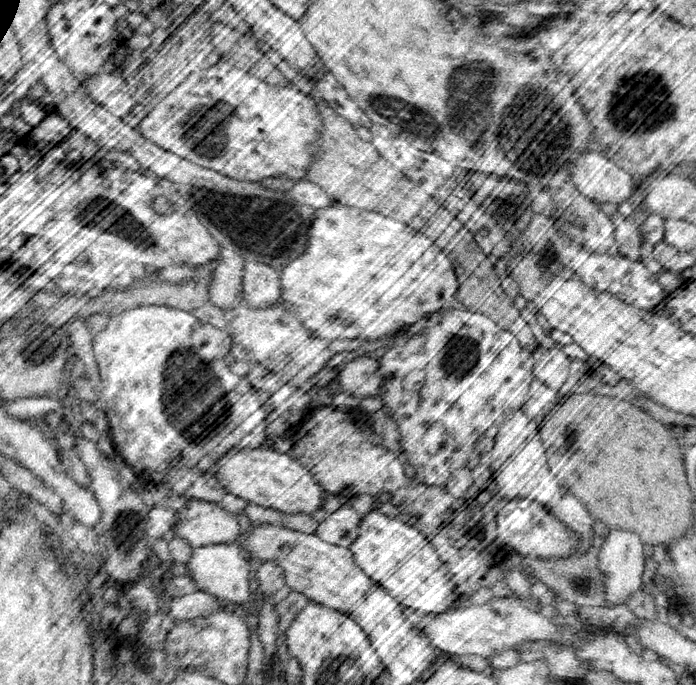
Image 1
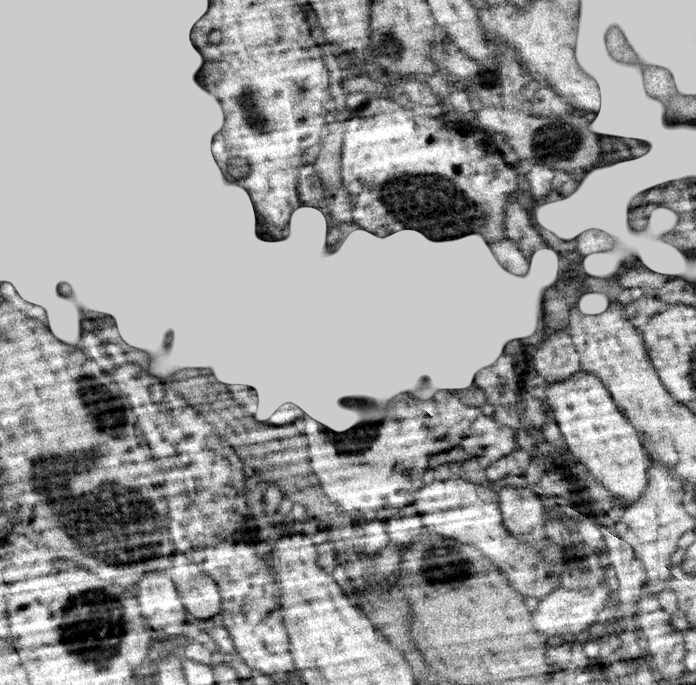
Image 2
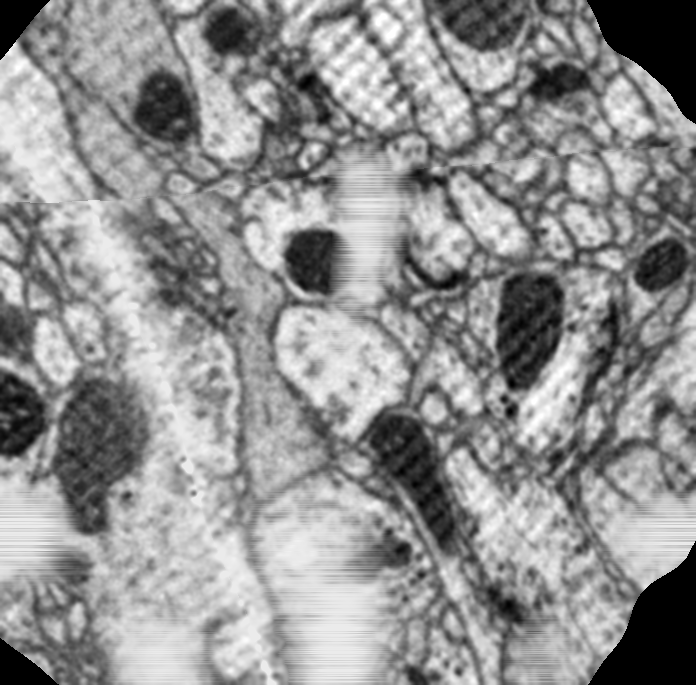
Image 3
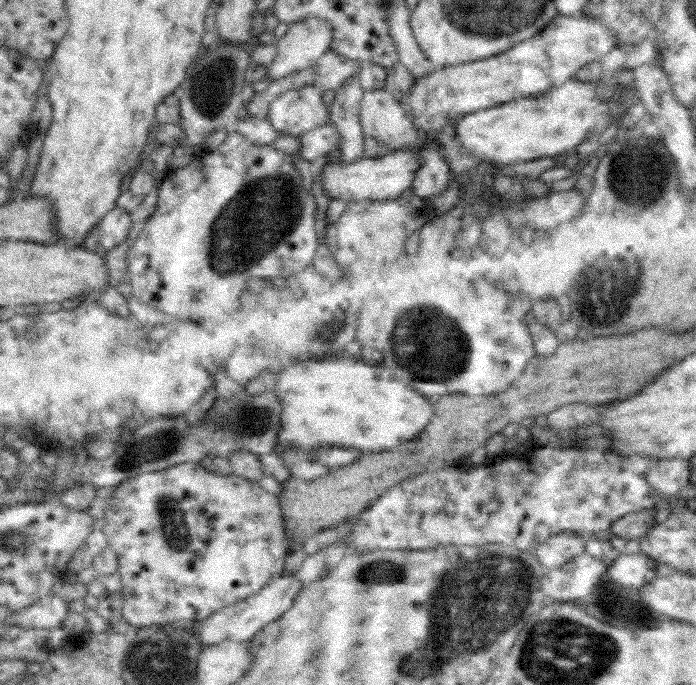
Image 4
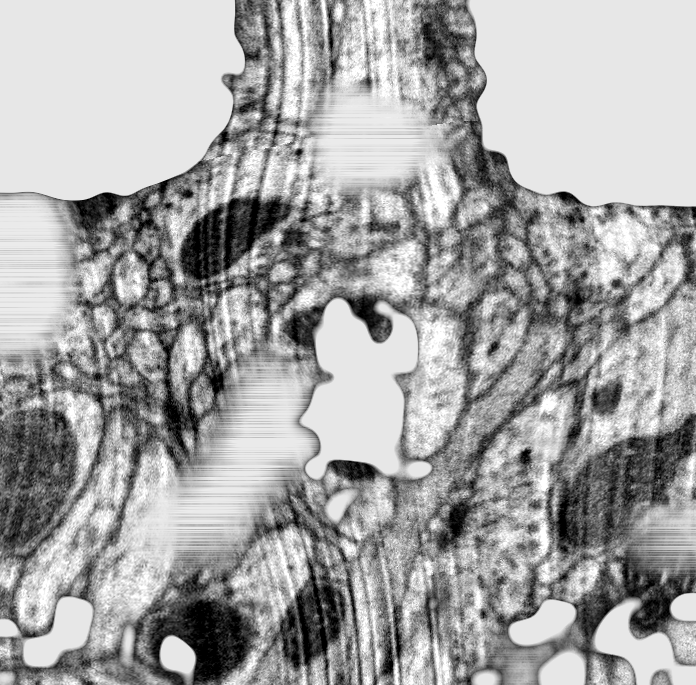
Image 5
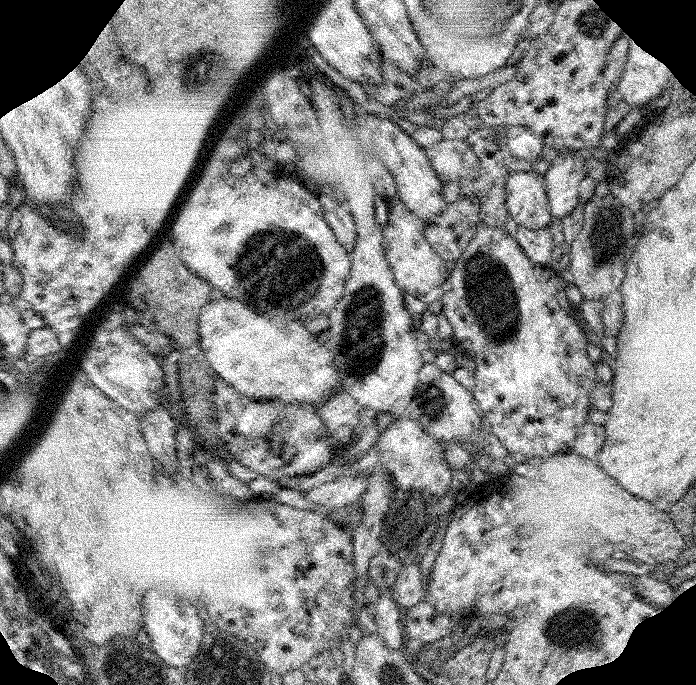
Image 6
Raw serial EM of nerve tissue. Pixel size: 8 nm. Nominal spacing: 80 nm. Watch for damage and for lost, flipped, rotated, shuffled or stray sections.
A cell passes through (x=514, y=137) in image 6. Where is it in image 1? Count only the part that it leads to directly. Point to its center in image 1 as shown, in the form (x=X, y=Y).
(x=218, y=568)

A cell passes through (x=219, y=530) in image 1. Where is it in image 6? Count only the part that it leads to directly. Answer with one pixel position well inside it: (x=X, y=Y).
(x=525, y=197)

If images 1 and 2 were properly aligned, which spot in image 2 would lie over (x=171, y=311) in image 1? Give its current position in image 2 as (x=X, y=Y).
(x=344, y=174)

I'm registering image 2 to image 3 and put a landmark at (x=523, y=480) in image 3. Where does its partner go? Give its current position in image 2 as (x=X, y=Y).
(x=314, y=135)

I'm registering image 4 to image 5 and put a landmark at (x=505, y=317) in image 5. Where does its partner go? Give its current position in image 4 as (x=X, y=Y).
(x=299, y=459)

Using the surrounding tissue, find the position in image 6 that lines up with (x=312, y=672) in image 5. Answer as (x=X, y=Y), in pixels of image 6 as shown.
(x=179, y=59)

